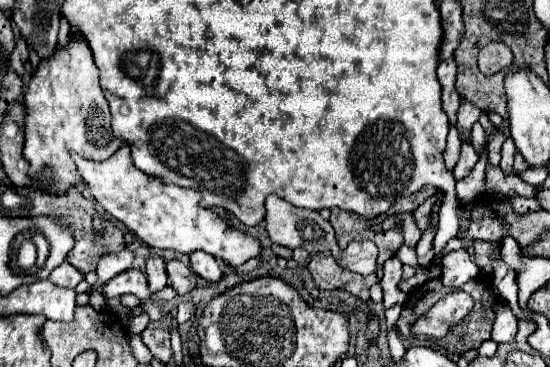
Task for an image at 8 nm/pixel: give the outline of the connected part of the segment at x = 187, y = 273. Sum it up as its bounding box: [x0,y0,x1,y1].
[166,259,196,295]

